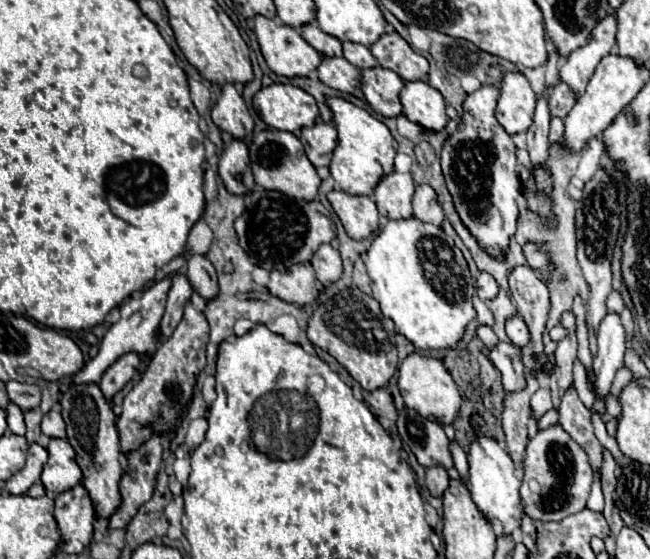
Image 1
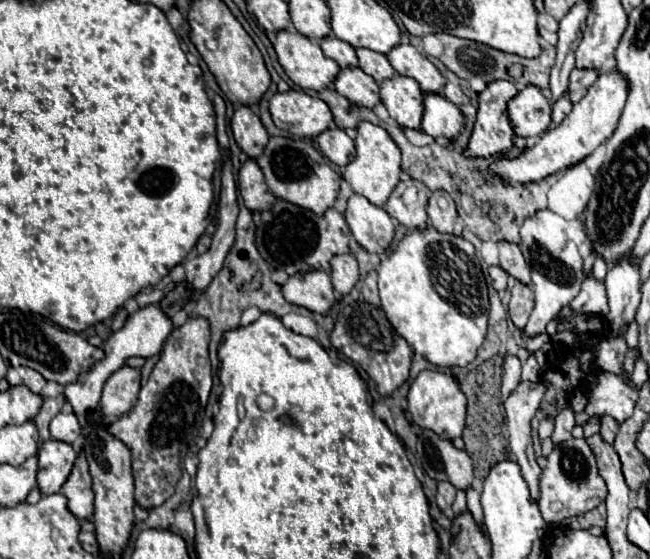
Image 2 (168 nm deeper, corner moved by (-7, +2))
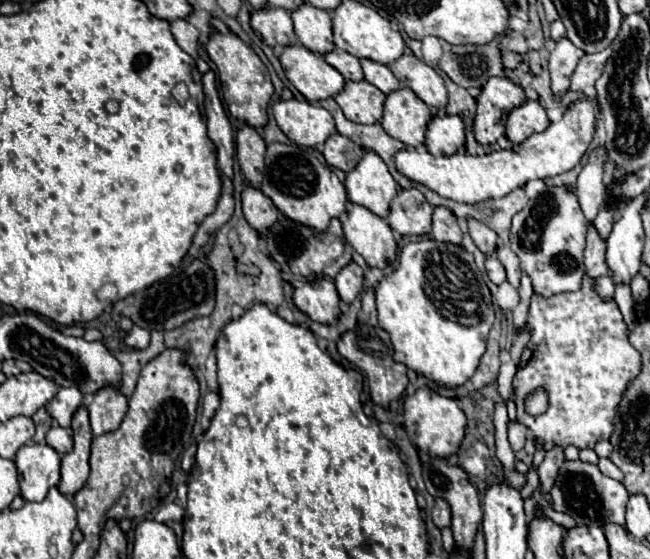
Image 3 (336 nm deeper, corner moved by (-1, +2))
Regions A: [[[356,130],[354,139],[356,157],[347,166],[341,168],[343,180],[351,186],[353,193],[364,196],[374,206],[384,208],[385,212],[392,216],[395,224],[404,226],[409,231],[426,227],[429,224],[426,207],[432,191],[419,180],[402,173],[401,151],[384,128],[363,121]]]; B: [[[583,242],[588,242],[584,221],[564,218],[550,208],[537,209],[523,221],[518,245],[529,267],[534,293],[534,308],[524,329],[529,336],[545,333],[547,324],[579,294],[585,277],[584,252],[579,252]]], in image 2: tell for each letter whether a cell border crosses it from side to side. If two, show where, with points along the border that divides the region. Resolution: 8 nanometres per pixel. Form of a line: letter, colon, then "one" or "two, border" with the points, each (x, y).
A: two, border (404, 175), (391, 191), (381, 206)
B: one

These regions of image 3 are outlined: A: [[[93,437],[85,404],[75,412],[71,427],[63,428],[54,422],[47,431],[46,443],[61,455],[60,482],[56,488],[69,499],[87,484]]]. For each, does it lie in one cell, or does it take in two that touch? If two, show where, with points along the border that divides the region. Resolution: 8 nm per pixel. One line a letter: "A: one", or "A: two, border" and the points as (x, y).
A: two, border (70, 427), (73, 441), (72, 448), (61, 455)

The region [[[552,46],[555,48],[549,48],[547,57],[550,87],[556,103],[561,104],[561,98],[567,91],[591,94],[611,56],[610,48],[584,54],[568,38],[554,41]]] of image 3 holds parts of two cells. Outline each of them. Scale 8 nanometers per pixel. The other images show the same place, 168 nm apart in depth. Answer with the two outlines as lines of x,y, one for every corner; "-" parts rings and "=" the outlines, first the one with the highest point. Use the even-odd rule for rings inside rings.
562,38
552,42
553,50
548,50
548,69
550,87
556,103
561,104
561,98
570,91
570,79
579,60
584,56
580,48
576,48
571,40
=
607,48
595,54
584,54
571,76
570,91
591,94
611,53
610,48

